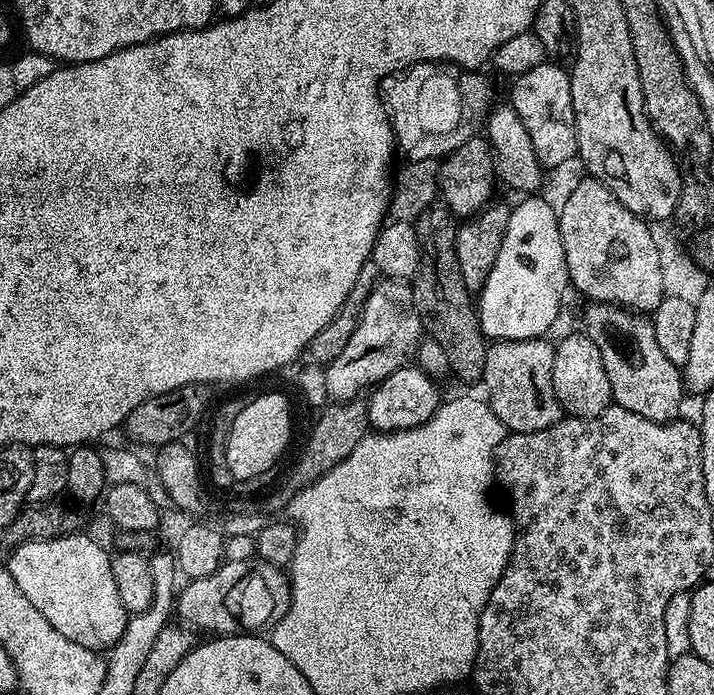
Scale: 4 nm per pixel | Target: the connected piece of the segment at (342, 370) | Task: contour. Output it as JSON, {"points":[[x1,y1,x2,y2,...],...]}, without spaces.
{"points":[[381,279,370,298,366,298,358,326,354,334,350,334,350,342,346,342,346,350,342,350,342,354,323,369,325,393,336,402,357,399,363,388,371,389,394,374,394,370,409,367,421,339,422,325,414,306,411,283]]}

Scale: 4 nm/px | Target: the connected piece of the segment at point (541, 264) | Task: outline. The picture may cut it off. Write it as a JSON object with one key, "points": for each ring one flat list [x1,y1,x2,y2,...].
{"points":[[528,194,523,197,524,200,520,205,515,205,512,208,512,213,510,214,510,222,508,223,508,229,506,230,506,238,502,238,502,250,498,250,498,262,494,262,494,270,490,270,490,278,486,278,486,286,482,286,482,290,478,293,478,311,480,313,480,330,484,333,485,337,489,341,495,342,497,340,539,340,552,328,552,323,556,320,556,315,560,312,560,303,564,300,564,291,569,291,570,281,568,279,568,271,566,270,566,254,562,250,562,234,560,233,560,217,558,215,557,209,555,207,551,208,546,201,543,200,543,195,540,194]]}

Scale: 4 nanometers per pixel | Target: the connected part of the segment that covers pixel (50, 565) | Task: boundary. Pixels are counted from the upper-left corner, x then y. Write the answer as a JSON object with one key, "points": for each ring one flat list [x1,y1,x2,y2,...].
{"points":[[85,534,59,536,53,540,31,540,25,544,17,544,6,561,8,573,14,578,18,590,30,598,30,603,58,630,58,634,66,634,70,642,78,642,87,648,97,650,111,649,113,644,122,638,122,630,126,630,129,612,122,606,122,598,118,598,118,589,114,587,112,573,112,556,96,540]]}

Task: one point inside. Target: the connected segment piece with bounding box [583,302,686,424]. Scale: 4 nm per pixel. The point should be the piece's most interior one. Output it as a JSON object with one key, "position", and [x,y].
{"position":[642,379]}

